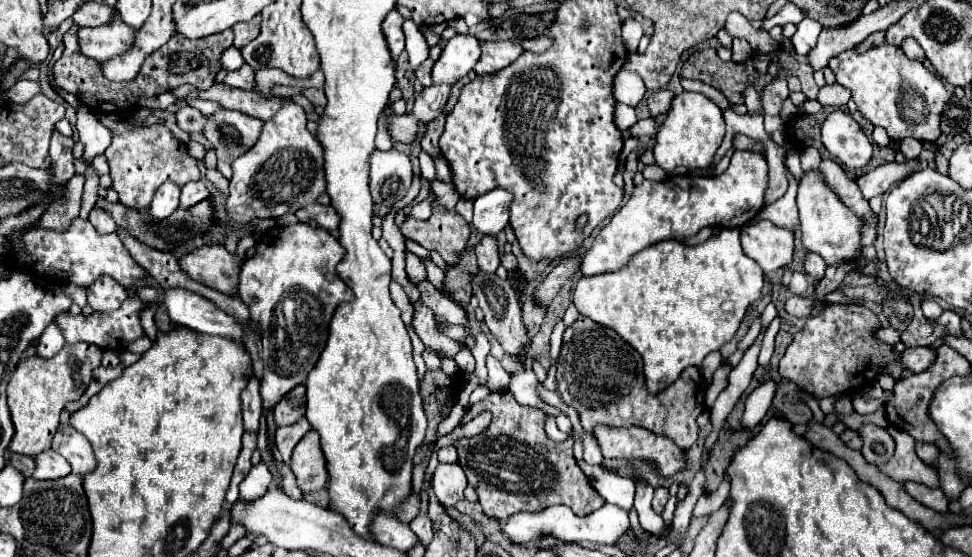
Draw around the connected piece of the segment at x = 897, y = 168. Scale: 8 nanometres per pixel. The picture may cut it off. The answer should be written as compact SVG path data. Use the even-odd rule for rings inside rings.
M907 160L905 164L897 164L897 162L891 162L891 164L883 164L883 166L877 166L875 170L863 174L861 178L857 178L857 186L861 190L861 194L871 200L873 196L879 196L879 194L885 194L895 182L903 180L907 174L911 174L915 168L917 168L919 160Z

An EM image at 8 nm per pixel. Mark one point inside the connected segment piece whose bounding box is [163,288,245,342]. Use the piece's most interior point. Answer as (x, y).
(186, 308)

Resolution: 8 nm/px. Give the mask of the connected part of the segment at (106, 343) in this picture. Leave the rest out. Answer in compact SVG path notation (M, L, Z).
M129 296L123 306L115 312L93 312L89 316L71 316L69 312L61 312L55 322L59 324L59 328L63 330L65 334L65 340L67 344L75 344L75 342L89 342L89 344L95 344L99 348L111 348L115 352L121 352L127 348L129 342L141 338L145 332L143 332L143 326L139 324L139 314L141 310L145 310L145 302L139 298L139 296Z

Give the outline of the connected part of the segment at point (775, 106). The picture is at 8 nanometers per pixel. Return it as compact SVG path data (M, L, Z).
M785 78L773 80L769 86L765 86L765 90L759 92L759 96L761 96L761 106L763 106L765 114L777 116L781 112L781 106L779 104L789 96L787 80Z

